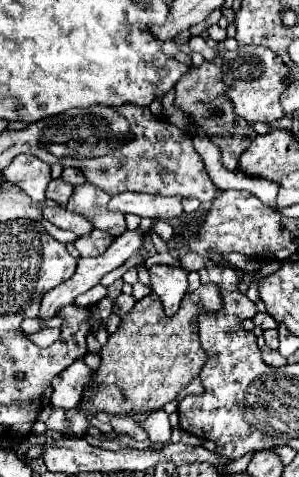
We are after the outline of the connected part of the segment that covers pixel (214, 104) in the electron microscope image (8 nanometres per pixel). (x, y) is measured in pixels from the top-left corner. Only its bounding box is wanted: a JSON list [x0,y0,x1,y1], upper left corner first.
[176,56,256,170]

